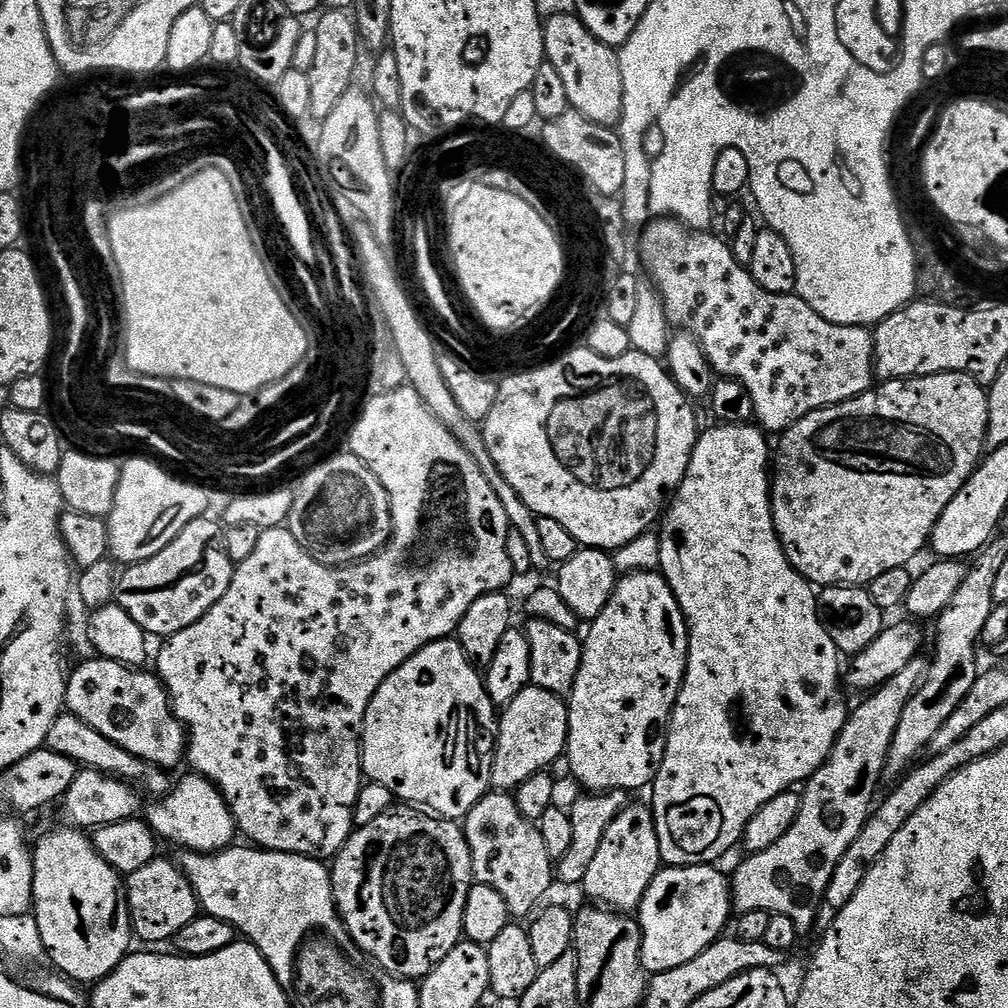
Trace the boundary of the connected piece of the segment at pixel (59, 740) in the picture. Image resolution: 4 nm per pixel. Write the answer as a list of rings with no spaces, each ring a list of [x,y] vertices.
[[[61,714],[58,718],[54,718],[46,746],[52,752],[70,758],[78,766],[96,768],[108,776],[116,776],[119,780],[125,780],[127,784],[135,786],[141,793],[147,794],[149,792],[152,798],[163,798],[170,791],[169,773],[165,769],[122,750],[122,746],[118,746],[102,734],[98,734],[98,730],[86,726],[86,722],[82,722],[82,718],[77,716]]]

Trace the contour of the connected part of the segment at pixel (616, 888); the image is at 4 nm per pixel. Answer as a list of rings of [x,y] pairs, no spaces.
[[[632,802],[606,826],[602,846],[598,846],[598,854],[590,861],[590,870],[586,870],[582,891],[592,899],[589,901],[593,905],[632,914],[639,909],[650,882],[660,873],[661,867],[658,830],[651,807],[647,803]]]

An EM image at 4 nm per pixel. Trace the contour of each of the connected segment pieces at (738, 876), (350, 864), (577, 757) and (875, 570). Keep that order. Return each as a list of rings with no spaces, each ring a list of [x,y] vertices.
[[[923,655],[916,656],[902,670],[898,670],[894,678],[865,695],[868,697],[857,708],[851,709],[844,729],[838,734],[830,750],[828,760],[803,785],[800,809],[794,826],[790,826],[790,830],[786,830],[786,834],[782,834],[782,838],[778,838],[778,842],[770,846],[770,850],[745,855],[745,860],[737,866],[736,873],[731,873],[732,906],[737,913],[762,910],[773,916],[785,916],[790,918],[790,922],[794,922],[797,933],[800,934],[816,928],[818,906],[826,894],[826,886],[830,886],[830,878],[834,878],[834,869],[837,868],[842,854],[850,850],[850,842],[858,838],[877,799],[876,787],[884,780],[890,742],[894,742],[894,730],[898,730],[898,722],[902,722],[906,702],[910,702],[910,698],[920,687],[921,680],[928,675],[929,661],[924,659]]]
[[[393,806],[374,822],[356,828],[330,864],[336,909],[350,938],[391,976],[419,982],[464,936],[464,911],[474,877],[463,827],[416,806]]]
[[[630,572],[621,575],[616,582],[616,589],[612,592],[610,602],[606,602],[606,610],[598,614],[598,618],[587,625],[588,637],[582,640],[584,653],[578,670],[578,678],[574,682],[574,690],[567,697],[568,705],[568,746],[567,756],[570,758],[571,779],[581,784],[581,789],[589,793],[597,792],[626,792],[635,793],[635,788],[647,789],[656,779],[656,771],[666,750],[668,741],[668,723],[672,720],[672,707],[676,705],[676,699],[680,693],[680,687],[684,681],[684,675],[688,669],[688,623],[684,621],[682,610],[666,582],[666,578],[659,572]]]
[[[943,372],[933,376],[893,378],[877,383],[861,396],[850,398],[841,404],[819,408],[806,414],[797,424],[784,429],[779,437],[780,449],[774,452],[774,467],[770,472],[772,494],[772,521],[789,562],[813,586],[867,586],[886,570],[911,565],[911,560],[923,548],[929,547],[932,531],[946,506],[962,490],[964,483],[980,466],[986,452],[988,439],[988,394],[985,385],[961,372]]]

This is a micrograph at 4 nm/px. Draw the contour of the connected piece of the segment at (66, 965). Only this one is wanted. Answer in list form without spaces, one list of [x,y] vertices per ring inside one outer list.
[[[63,827],[46,833],[37,844],[34,844],[31,911],[38,922],[47,959],[52,959],[56,963],[55,971],[73,982],[92,986],[98,980],[105,980],[124,961],[124,957],[129,955],[133,947],[131,944],[134,944],[132,919],[128,913],[126,880],[100,857],[91,839],[81,829]]]

